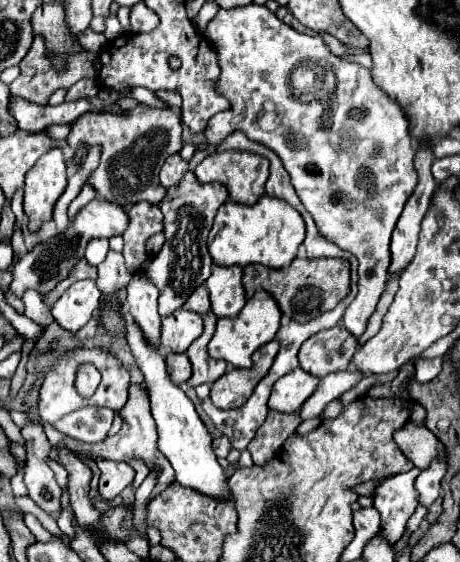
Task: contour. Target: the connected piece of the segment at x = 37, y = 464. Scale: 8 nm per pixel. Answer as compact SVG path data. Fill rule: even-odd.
M29 422L21 428L21 436L25 438L27 450L27 466L25 466L25 486L29 490L29 498L47 514L61 514L61 488L55 482L55 474L49 468L49 452L51 444L39 422Z

